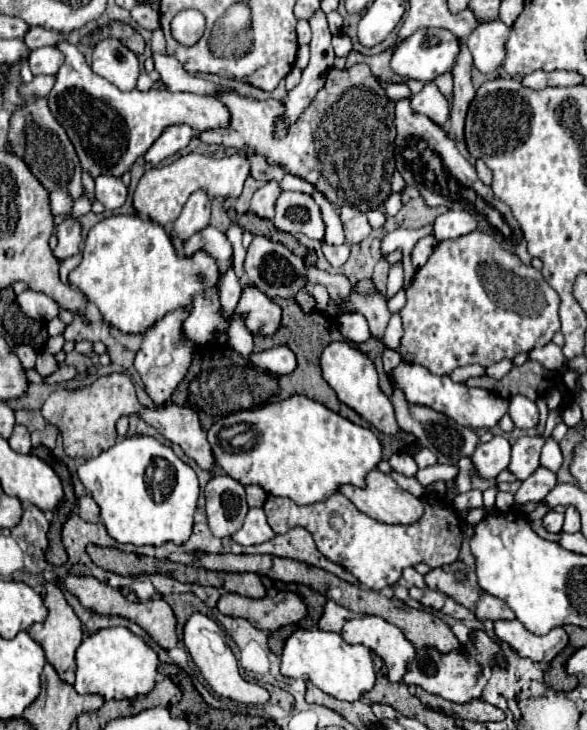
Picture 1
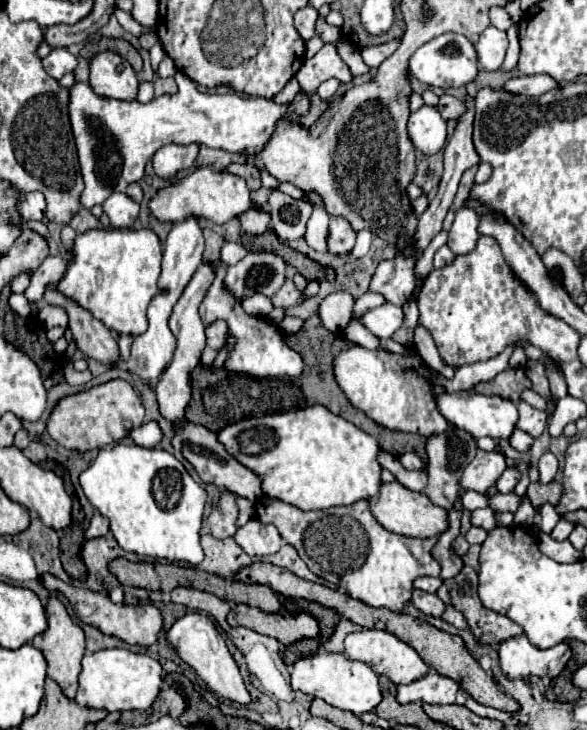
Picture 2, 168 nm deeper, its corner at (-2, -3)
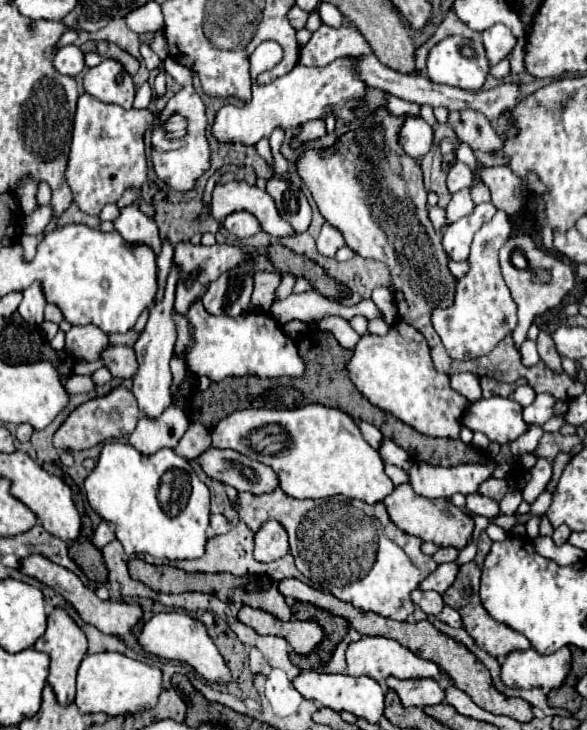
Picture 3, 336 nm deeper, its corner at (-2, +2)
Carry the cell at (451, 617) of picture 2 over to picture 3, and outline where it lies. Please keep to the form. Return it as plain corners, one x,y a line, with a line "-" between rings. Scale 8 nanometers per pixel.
443,607
443,611
437,615
437,619
439,621
443,621
443,623
447,623
449,627
461,627
463,623
461,623
461,617
459,617
459,613
455,611
455,609
451,609
451,607

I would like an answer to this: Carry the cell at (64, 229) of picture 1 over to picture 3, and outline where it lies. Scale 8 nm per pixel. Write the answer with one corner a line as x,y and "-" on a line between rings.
33,283
29,289
23,291
23,299
17,307
17,313
23,317
23,321
31,325
43,323
43,309
45,309
45,297
39,287
39,283

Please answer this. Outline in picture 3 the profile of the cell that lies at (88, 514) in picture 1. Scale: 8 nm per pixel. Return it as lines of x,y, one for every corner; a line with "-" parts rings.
101,521
101,525
95,529
95,535
93,535
93,545
103,549
107,543
111,543
115,539
115,533
113,533
113,527
107,523
107,521

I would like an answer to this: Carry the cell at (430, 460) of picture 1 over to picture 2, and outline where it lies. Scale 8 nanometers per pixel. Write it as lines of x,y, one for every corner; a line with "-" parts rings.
407,452
399,458
399,462
407,468
407,470
425,470
425,462
415,454
415,452

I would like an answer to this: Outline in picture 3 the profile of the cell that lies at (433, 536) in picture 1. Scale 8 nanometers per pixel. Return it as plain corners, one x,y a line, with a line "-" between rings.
275,489
273,493
259,497
251,493
239,493
235,509
241,521
245,521
253,531
259,531
259,527
269,519
277,519
285,527
285,531
289,533
289,545
295,557
295,565
311,581
311,587
327,593
331,591
331,595
351,603
361,611
371,611
393,621
409,619
409,615
415,611
415,605
411,601
411,591
417,589
419,583
437,569
437,563
429,555
421,553
419,549
421,539
401,531
389,519
383,503
367,505
359,499
347,499
347,497
293,499
287,497
281,489

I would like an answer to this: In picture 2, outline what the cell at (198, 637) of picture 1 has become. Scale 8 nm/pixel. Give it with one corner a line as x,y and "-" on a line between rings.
187,612
183,618
179,618
173,624
173,628
167,632
167,638
169,638
171,646
177,650
177,654
183,658
183,662
187,662
201,676
201,680
209,686
211,692
215,692
221,698
227,698
231,702
243,704
243,706
251,702
251,694
245,688
239,668
237,668
233,656
229,654
223,636
219,634
219,630
215,628
215,624
209,616
203,616
199,612

